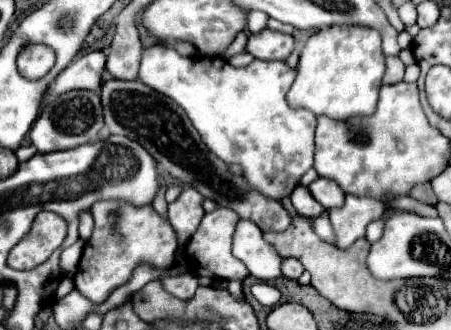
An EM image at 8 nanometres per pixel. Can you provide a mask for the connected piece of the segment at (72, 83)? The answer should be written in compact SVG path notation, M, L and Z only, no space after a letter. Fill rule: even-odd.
M95 50L87 52L81 58L73 60L55 80L51 86L51 92L47 94L49 98L57 98L63 92L69 90L99 90L101 88L101 78L105 72L105 52Z

